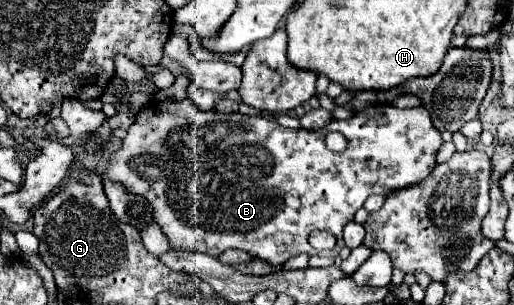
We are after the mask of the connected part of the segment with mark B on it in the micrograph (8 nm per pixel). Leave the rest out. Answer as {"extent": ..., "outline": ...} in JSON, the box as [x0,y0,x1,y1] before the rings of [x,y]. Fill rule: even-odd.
{"extent":[101,98,443,268],"outline":[[[185,98],[181,102],[173,102],[173,100],[165,100],[165,102],[159,102],[159,104],[151,104],[155,108],[143,108],[137,116],[135,116],[135,122],[129,126],[129,132],[127,132],[127,138],[123,140],[121,148],[111,156],[109,164],[107,164],[107,170],[101,174],[101,178],[113,178],[115,182],[121,182],[127,186],[127,190],[131,190],[133,194],[139,194],[143,198],[149,200],[149,204],[153,206],[153,218],[155,222],[161,226],[163,234],[169,238],[169,244],[173,248],[181,248],[181,250],[195,250],[195,252],[203,252],[203,254],[209,254],[209,256],[217,256],[221,252],[225,252],[227,248],[237,248],[237,250],[243,250],[243,252],[249,252],[253,256],[259,256],[259,258],[265,258],[267,262],[271,262],[275,268],[285,264],[289,258],[297,256],[297,254],[309,254],[309,256],[329,256],[329,258],[335,258],[339,256],[341,248],[345,246],[343,242],[343,226],[347,222],[353,220],[355,212],[363,206],[363,202],[371,196],[371,194],[391,194],[395,190],[401,190],[401,188],[407,188],[407,186],[413,186],[413,184],[419,184],[423,182],[435,168],[435,158],[437,158],[437,152],[439,148],[443,146],[443,138],[441,138],[441,132],[433,126],[431,122],[431,116],[429,112],[423,108],[423,106],[417,106],[417,108],[395,108],[391,104],[381,104],[381,106],[369,106],[369,108],[363,108],[359,112],[355,112],[349,120],[331,120],[327,126],[323,126],[321,130],[305,130],[305,128],[285,128],[281,126],[277,120],[273,118],[263,118],[263,116],[245,116],[241,112],[233,112],[233,114],[219,114],[215,110],[199,110],[191,98]],[[329,132],[341,132],[345,138],[347,138],[347,148],[343,152],[331,152],[327,146],[325,146],[325,136]],[[313,230],[329,230],[331,234],[335,234],[337,238],[337,244],[333,250],[315,250],[311,248],[309,244],[309,234]]]}

